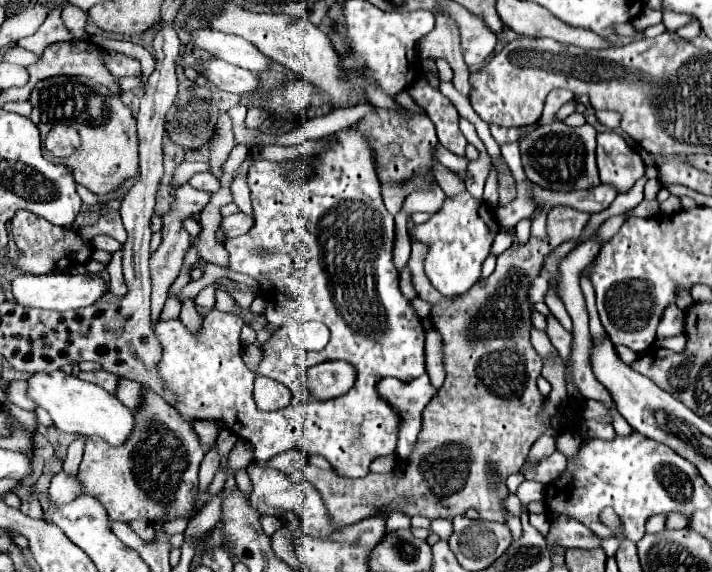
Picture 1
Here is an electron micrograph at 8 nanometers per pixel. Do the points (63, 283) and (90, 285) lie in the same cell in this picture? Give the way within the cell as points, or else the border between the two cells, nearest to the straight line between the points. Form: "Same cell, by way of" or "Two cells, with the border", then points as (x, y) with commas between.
Same cell, by way of (86, 286)

